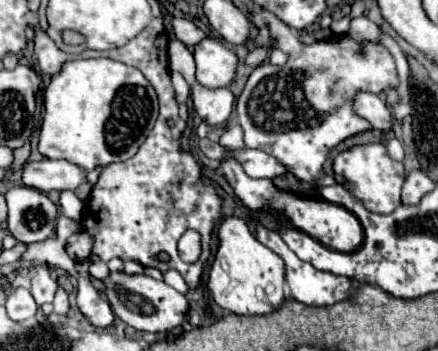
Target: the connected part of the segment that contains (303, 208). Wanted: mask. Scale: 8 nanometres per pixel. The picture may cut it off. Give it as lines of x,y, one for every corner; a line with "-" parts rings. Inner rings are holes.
234,159
223,160
220,166
222,176
230,182
230,186
234,188
236,196
250,208
250,210
268,210
274,214
284,216
294,228
306,232
308,236
312,236
314,240
318,240
320,244
324,244
326,248
338,250
338,252
354,252
362,246
364,242
364,230
360,220
348,212
344,206
326,202
322,198
300,198
288,192
280,192
272,180
256,180
250,178
242,166

